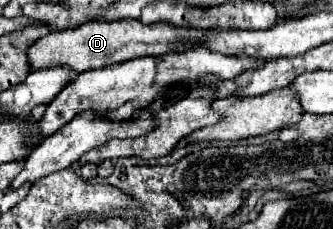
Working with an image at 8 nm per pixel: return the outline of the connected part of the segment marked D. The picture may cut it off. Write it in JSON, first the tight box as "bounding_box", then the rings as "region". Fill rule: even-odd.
{"bounding_box":[28,19,204,73],"region":[[[122,19],[114,23],[84,23],[76,29],[66,31],[50,31],[48,35],[40,37],[34,45],[28,47],[28,61],[30,69],[44,69],[54,65],[68,65],[76,73],[88,69],[100,69],[104,65],[122,63],[142,55],[160,55],[168,51],[182,51],[182,47],[174,47],[180,39],[198,39],[204,31],[186,29],[186,27],[172,27],[166,23],[142,25],[138,19]]]}

